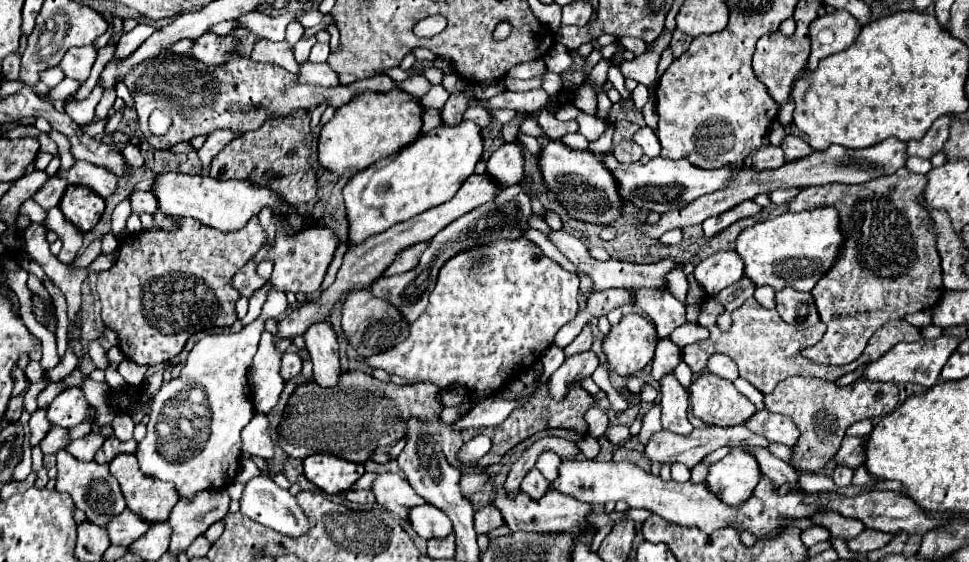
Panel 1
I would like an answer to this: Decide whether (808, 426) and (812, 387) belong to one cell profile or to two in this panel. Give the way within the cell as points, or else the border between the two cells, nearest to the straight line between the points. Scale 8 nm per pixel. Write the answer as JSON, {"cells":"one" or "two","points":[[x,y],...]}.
{"cells":"one","points":[[808,406]]}

